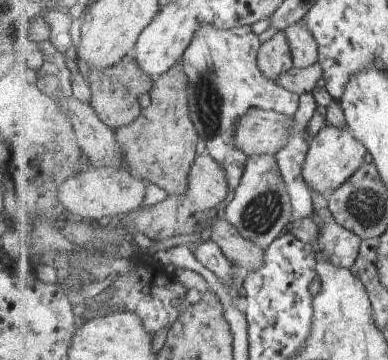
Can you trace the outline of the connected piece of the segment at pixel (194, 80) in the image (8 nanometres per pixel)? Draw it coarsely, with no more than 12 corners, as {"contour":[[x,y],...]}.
{"contour":[[251,26],[199,31],[182,59],[192,121],[240,185],[254,108],[294,117],[300,95],[262,73]]}

